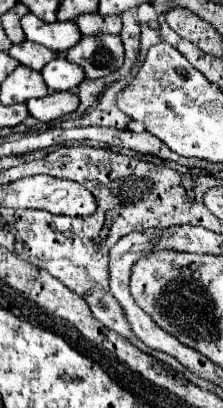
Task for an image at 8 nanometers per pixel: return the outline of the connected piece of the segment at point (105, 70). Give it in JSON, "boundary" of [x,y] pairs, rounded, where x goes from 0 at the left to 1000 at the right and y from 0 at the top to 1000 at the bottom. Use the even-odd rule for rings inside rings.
{"boundary":[[[430,86],[430,91],[368,91],[341,105],[296,145],[377,164],[395,194],[439,194],[511,179],[538,154],[556,154],[556,115],[529,86]]]}

